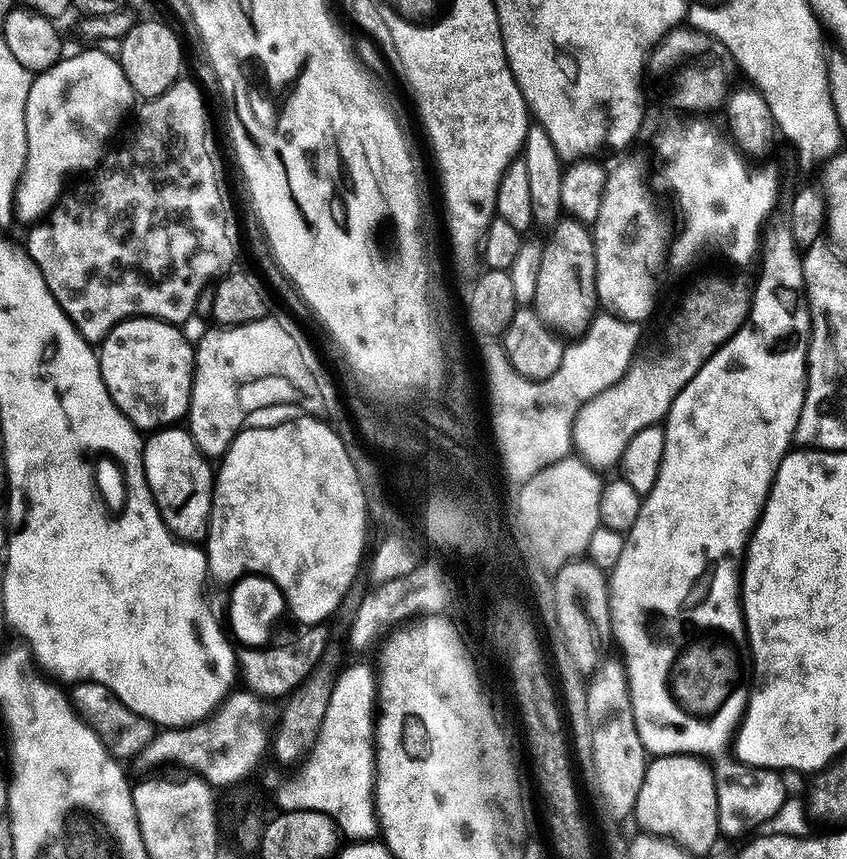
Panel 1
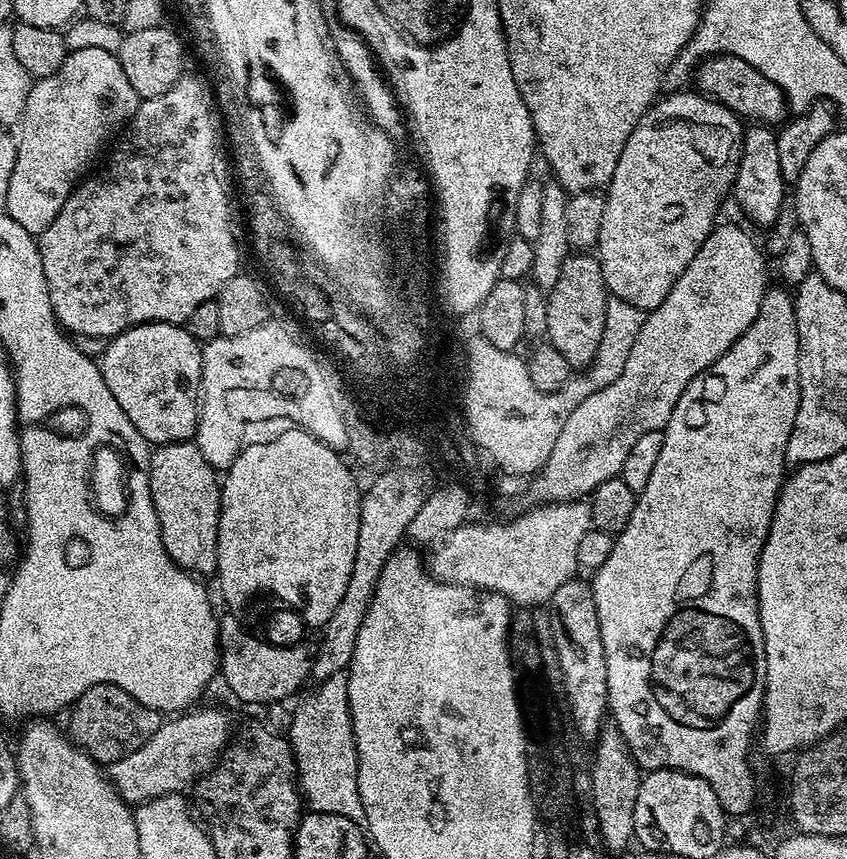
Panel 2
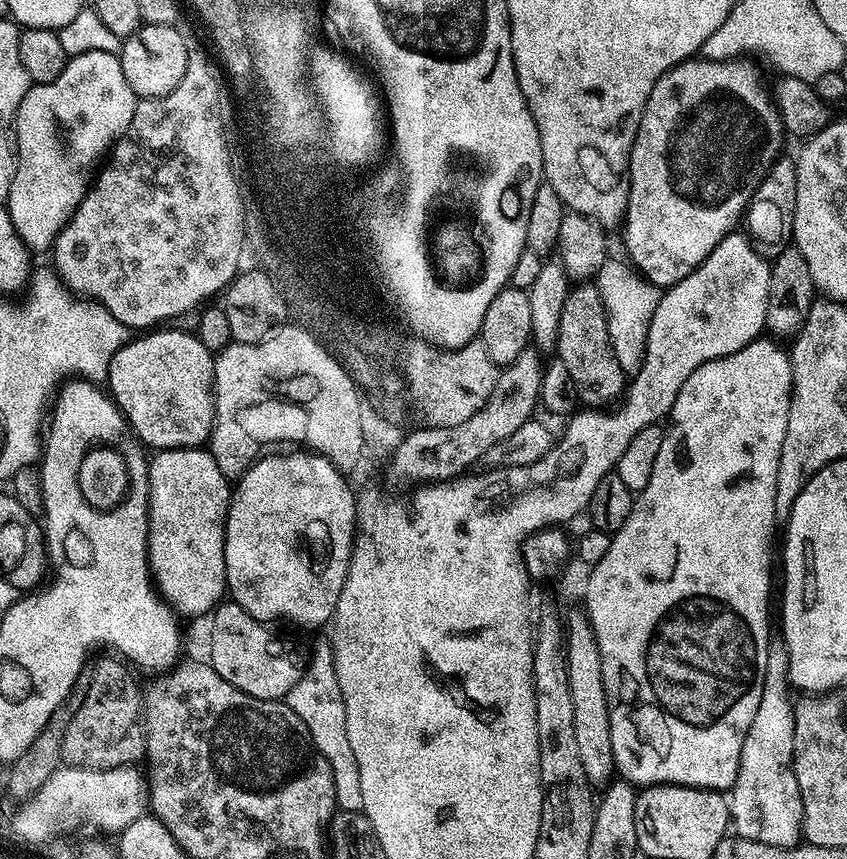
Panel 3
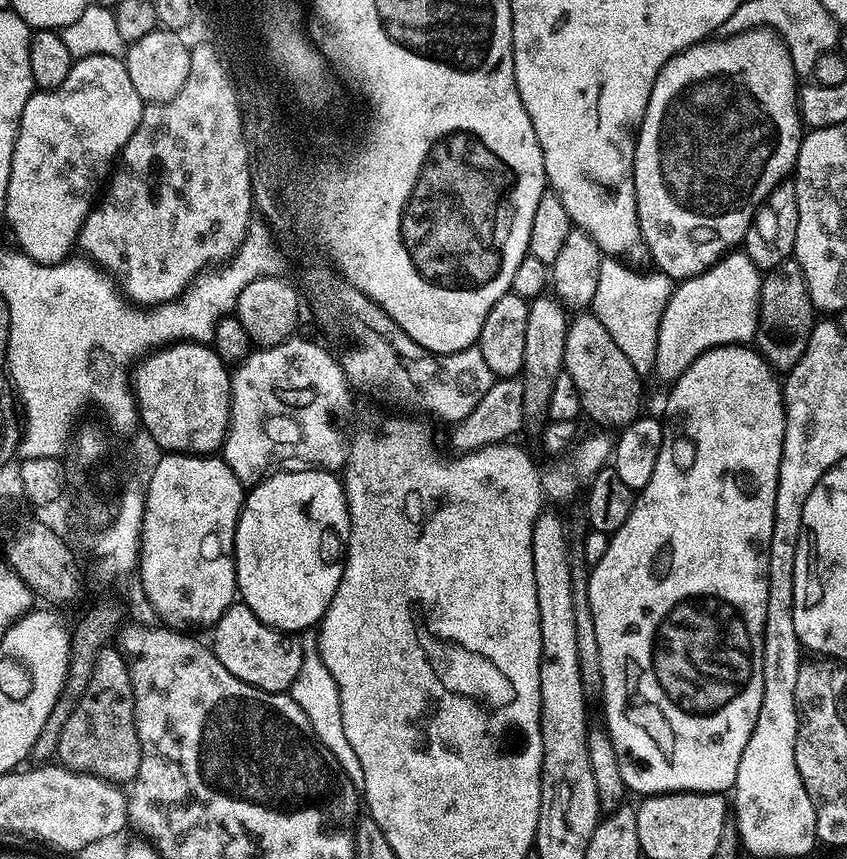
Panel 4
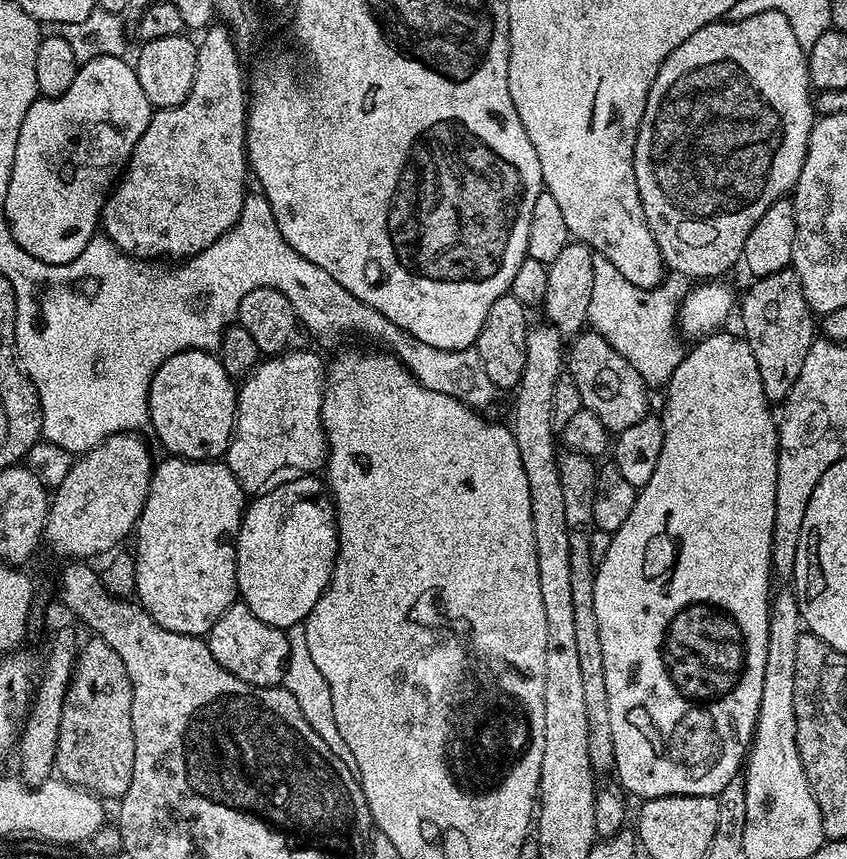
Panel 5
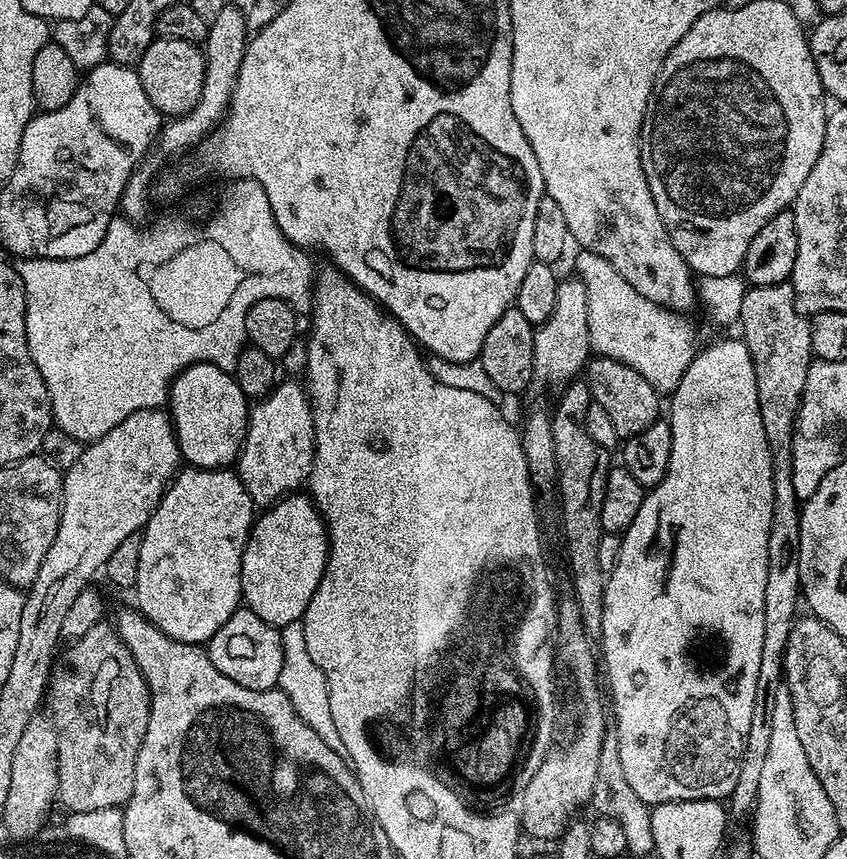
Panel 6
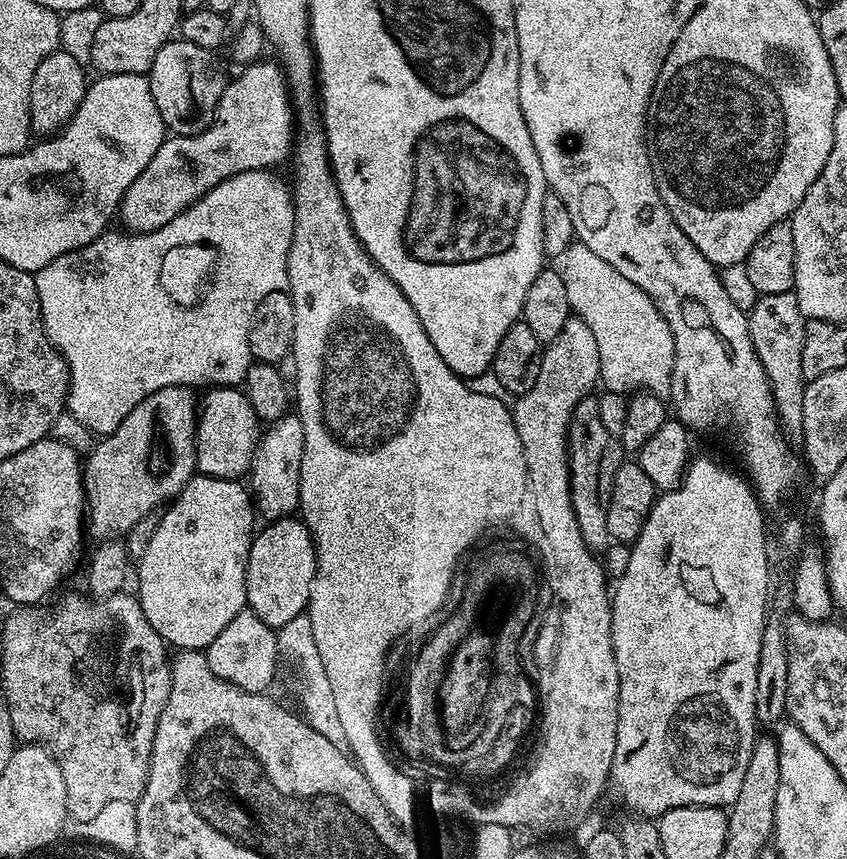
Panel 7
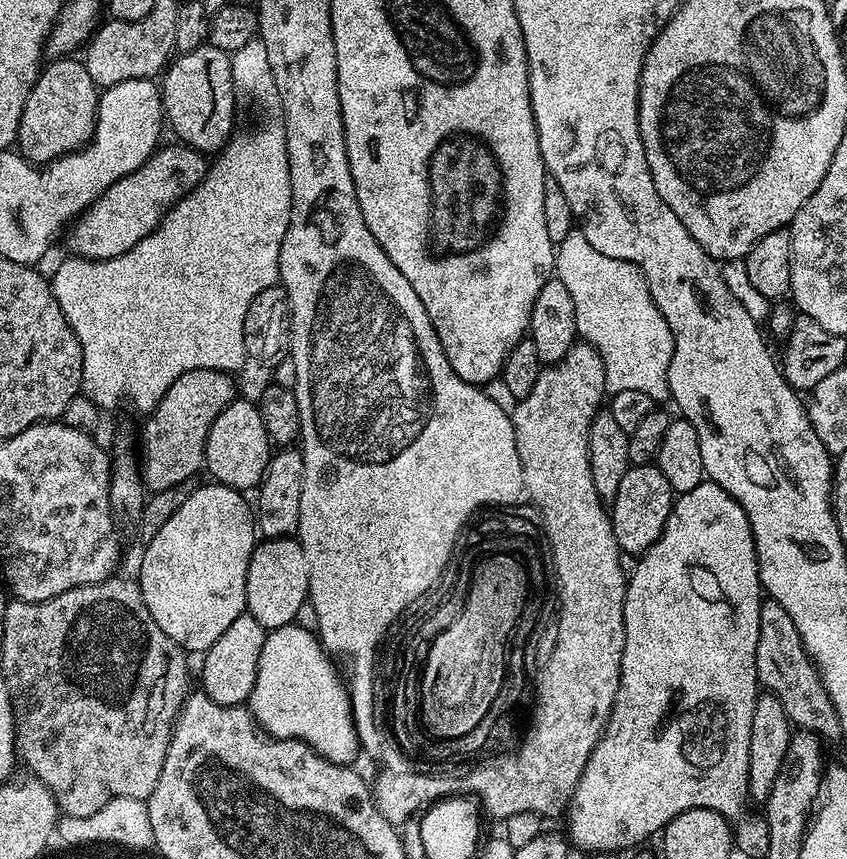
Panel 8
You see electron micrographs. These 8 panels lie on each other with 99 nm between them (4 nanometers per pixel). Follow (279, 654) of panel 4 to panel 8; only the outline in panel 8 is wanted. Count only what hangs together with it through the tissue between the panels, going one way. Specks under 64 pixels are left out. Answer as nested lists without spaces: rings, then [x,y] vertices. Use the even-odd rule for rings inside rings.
[[[245,614],[234,618],[222,638],[203,653],[199,687],[211,700],[222,706],[240,706],[248,701],[254,690],[254,678],[258,678],[258,658],[262,658],[265,635],[266,629],[253,616]]]

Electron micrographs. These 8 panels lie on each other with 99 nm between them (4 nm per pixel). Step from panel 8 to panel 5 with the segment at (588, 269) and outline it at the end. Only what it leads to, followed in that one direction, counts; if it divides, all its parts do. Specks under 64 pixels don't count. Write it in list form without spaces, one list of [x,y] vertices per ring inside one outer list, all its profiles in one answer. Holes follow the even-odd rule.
[[[593,255],[594,262],[594,290],[590,290],[590,310],[588,311],[588,324],[591,331],[598,333],[638,374],[642,374],[645,384],[649,389],[663,389],[668,383],[668,379],[674,374],[674,370],[679,366],[682,359],[680,344],[676,341],[678,337],[678,313],[680,302],[690,291],[689,277],[679,274],[665,275],[663,282],[656,288],[639,288],[634,286],[634,282],[626,282],[622,274],[618,274],[618,266],[610,262],[605,256]]]

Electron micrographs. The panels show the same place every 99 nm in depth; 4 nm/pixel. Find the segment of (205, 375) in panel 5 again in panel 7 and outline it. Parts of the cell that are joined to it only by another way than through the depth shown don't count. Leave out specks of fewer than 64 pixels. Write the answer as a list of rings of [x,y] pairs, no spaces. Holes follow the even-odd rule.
[[[212,386],[205,392],[196,417],[197,469],[205,476],[240,480],[252,467],[256,442],[262,435],[261,421],[239,387]]]

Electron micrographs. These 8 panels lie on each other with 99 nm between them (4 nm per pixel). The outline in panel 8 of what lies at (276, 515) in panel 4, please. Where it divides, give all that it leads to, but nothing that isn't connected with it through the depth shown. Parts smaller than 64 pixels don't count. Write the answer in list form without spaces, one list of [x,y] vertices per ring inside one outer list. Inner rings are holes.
[[[292,536],[261,539],[252,551],[250,566],[246,570],[247,615],[253,616],[266,630],[291,624],[295,621],[298,609],[309,603],[309,586],[310,566],[299,539]]]

